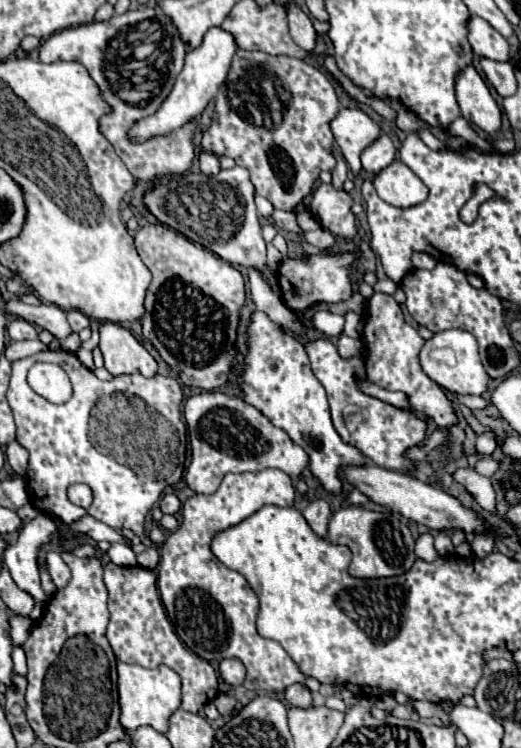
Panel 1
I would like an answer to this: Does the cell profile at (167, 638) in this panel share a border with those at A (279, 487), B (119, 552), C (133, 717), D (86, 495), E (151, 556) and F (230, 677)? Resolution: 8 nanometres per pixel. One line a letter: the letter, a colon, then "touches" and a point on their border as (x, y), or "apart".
A: touches (173, 626)
B: touches (120, 565)
C: touches (155, 667)
D: apart
E: touches (146, 567)
F: touches (218, 674)

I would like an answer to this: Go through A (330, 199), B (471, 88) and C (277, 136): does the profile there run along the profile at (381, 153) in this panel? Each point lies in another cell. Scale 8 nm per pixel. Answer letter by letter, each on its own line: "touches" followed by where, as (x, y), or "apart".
A: apart
B: apart
C: apart

